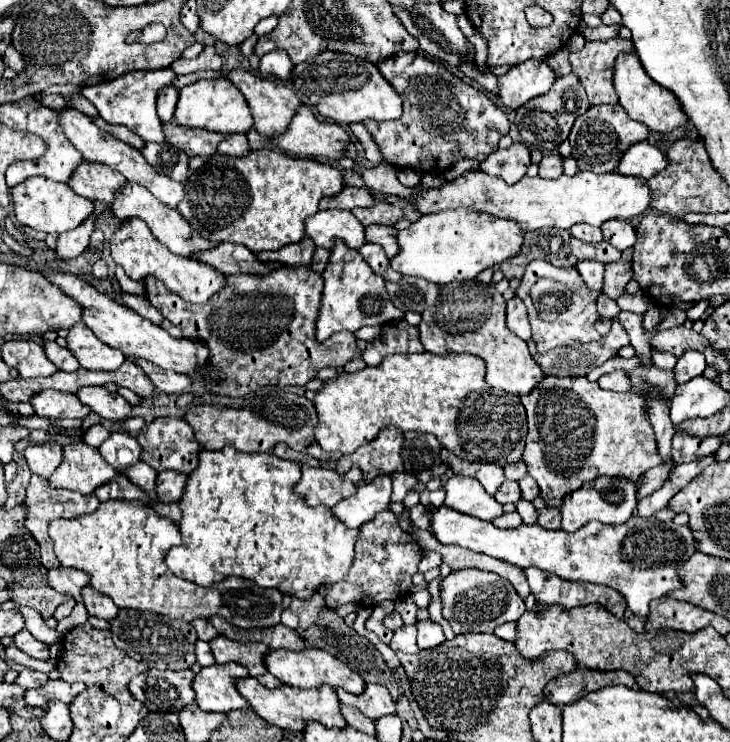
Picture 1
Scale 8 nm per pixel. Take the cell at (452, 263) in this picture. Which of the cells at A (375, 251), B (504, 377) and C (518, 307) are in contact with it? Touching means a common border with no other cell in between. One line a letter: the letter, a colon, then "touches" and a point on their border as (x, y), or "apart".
A: touches (394, 269)
B: touches (457, 280)
C: apart

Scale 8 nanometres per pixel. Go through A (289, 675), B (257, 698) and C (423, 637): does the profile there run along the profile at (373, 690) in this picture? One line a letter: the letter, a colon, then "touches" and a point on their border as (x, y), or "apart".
A: touches (350, 692)
B: touches (337, 696)
C: apart

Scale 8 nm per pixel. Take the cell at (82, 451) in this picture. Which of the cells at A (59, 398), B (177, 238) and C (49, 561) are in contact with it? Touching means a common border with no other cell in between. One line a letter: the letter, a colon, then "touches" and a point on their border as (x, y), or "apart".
A: apart
B: apart
C: touches (68, 489)

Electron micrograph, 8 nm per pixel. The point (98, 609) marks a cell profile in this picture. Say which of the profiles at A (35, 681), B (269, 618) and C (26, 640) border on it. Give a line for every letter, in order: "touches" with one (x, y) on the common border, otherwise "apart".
A: apart
B: touches (105, 594)
C: apart

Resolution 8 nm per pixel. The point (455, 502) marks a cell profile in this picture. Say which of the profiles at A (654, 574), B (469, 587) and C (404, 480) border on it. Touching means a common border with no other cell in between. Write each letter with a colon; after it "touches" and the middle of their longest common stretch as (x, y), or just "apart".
A: touches (466, 514)
B: apart
C: apart

